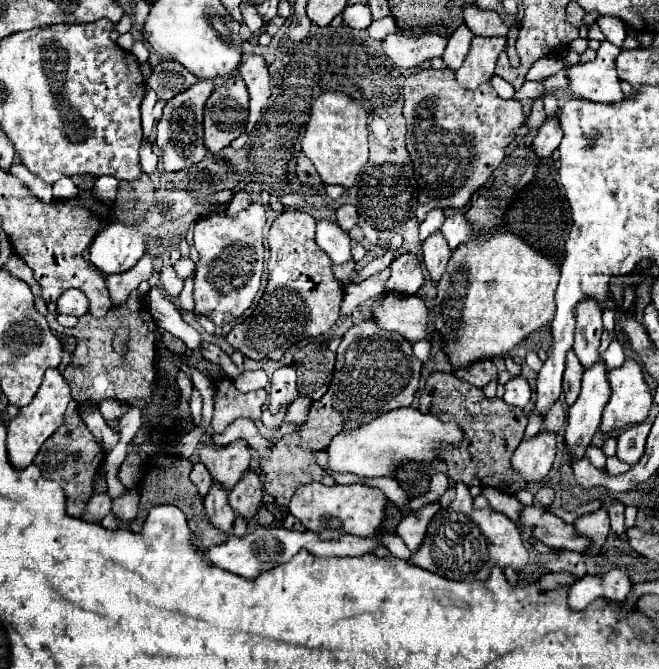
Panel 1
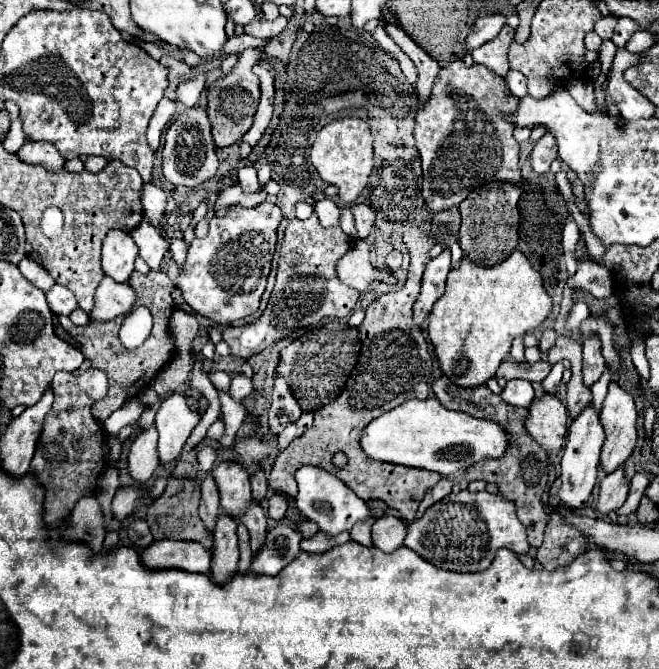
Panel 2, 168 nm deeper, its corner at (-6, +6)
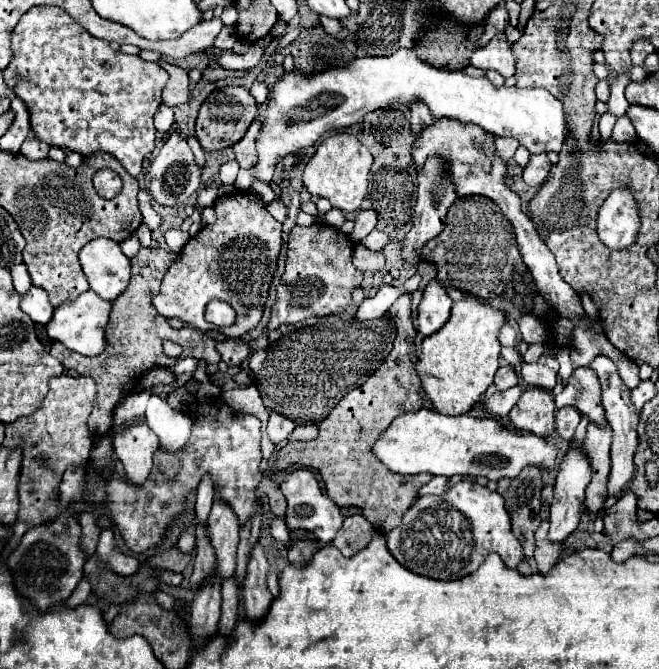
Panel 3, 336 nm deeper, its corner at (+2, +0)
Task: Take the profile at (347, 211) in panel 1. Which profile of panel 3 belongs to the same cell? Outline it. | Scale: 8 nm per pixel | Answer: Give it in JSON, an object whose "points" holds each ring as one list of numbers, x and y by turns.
{"points":[[366,208,366,210,360,210,358,212,358,218,356,218,356,226,354,226,354,232,350,234,354,242,360,242,364,236,368,236,374,228,376,228,376,212,372,208]]}

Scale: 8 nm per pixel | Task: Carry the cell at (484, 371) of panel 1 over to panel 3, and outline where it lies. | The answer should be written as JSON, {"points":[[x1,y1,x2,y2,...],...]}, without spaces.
{"points":[[542,354,538,362,522,364,520,370,520,378,526,380,526,384,544,390,552,390,556,386,556,376,558,376,558,360,556,356,548,354]]}

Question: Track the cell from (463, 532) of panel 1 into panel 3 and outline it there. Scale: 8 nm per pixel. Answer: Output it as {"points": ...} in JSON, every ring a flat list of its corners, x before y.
{"points":[[462,480,442,496,420,496,394,532,386,534,390,554,420,576,434,580,458,580,478,570,490,552,500,554,508,568,516,568,522,560,522,546,510,528,510,516,498,492,490,492,472,480]]}

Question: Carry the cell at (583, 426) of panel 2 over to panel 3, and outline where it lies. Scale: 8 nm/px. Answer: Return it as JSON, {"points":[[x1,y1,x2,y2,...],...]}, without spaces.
{"points":[[570,448,560,464,558,478,554,484,554,500,550,504,550,532,548,538,552,542,564,542,578,526,580,514,582,514,582,502,584,502,584,492,590,482,590,464,586,460,586,454,582,448]]}

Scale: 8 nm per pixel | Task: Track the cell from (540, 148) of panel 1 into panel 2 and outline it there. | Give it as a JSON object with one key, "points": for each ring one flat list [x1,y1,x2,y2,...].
{"points":[[544,134,544,136,536,142,534,152,532,152,532,168,534,168,534,172,538,172,538,174,548,172,552,160,554,160,556,156,558,156,556,138,554,138,552,134]]}

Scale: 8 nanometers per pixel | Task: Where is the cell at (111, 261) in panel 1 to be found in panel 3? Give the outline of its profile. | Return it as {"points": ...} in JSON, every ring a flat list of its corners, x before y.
{"points":[[98,238,80,250,82,272,90,288,112,302,122,294,130,280,130,260,122,254,120,244,110,238]]}

